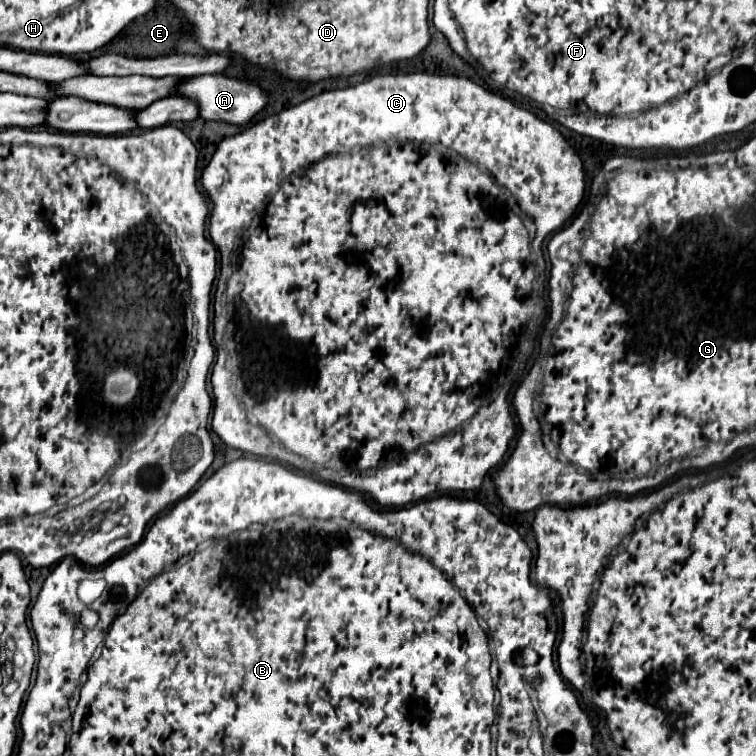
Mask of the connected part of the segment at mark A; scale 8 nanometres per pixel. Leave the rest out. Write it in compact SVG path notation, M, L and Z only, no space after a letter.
M202 75L184 81L176 93L194 99L200 105L200 117L206 121L226 121L232 125L246 125L268 105L268 93L256 83L232 79L226 75Z

